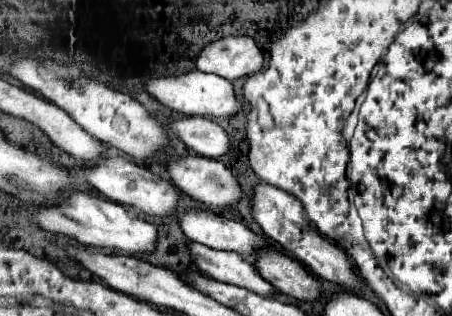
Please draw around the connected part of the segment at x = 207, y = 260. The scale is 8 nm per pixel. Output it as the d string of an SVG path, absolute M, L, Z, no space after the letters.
M189 241L187 249L189 249L197 269L201 273L205 273L207 277L211 277L215 281L237 285L237 287L245 287L263 297L273 297L273 291L275 291L273 285L269 281L265 281L257 273L257 269L249 261L245 261L239 253L217 251L217 249L211 249L211 247L195 243L195 241Z

